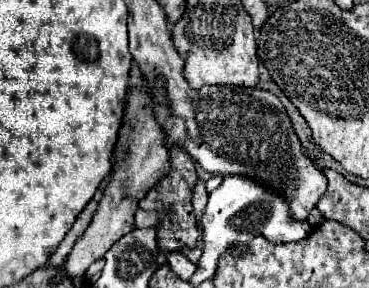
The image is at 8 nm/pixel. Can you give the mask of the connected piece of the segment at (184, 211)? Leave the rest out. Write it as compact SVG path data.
M171 148L169 152L171 152L171 172L167 176L163 176L149 190L149 194L139 202L139 206L143 210L161 212L161 218L157 222L157 242L159 242L159 248L163 252L175 252L175 250L181 250L185 246L195 248L199 244L199 228L197 228L195 214L191 208L191 194L193 194L193 186L197 182L195 162L181 148Z

